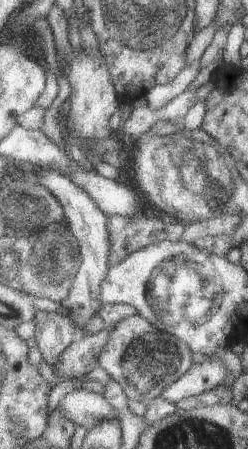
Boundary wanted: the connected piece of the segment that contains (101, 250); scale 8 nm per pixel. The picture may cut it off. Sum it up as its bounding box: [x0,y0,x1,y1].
[38,169,111,331]

